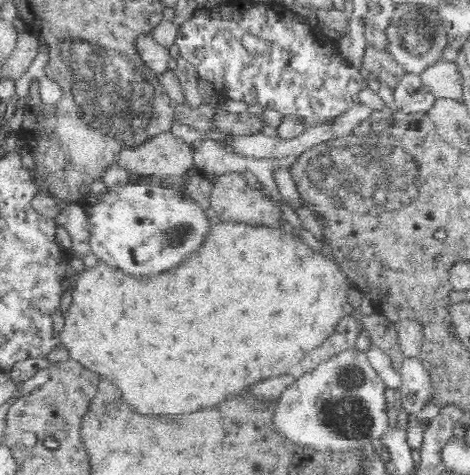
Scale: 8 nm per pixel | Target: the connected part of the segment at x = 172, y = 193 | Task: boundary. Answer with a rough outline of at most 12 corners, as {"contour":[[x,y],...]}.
{"contour":[[159,176],[85,210],[91,252],[134,276],[170,270],[211,226]]}

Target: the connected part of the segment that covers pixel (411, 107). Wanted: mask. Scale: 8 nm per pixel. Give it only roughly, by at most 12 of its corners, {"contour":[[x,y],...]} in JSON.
{"contour":[[404,72],[393,92],[402,115],[429,111],[435,97]]}

